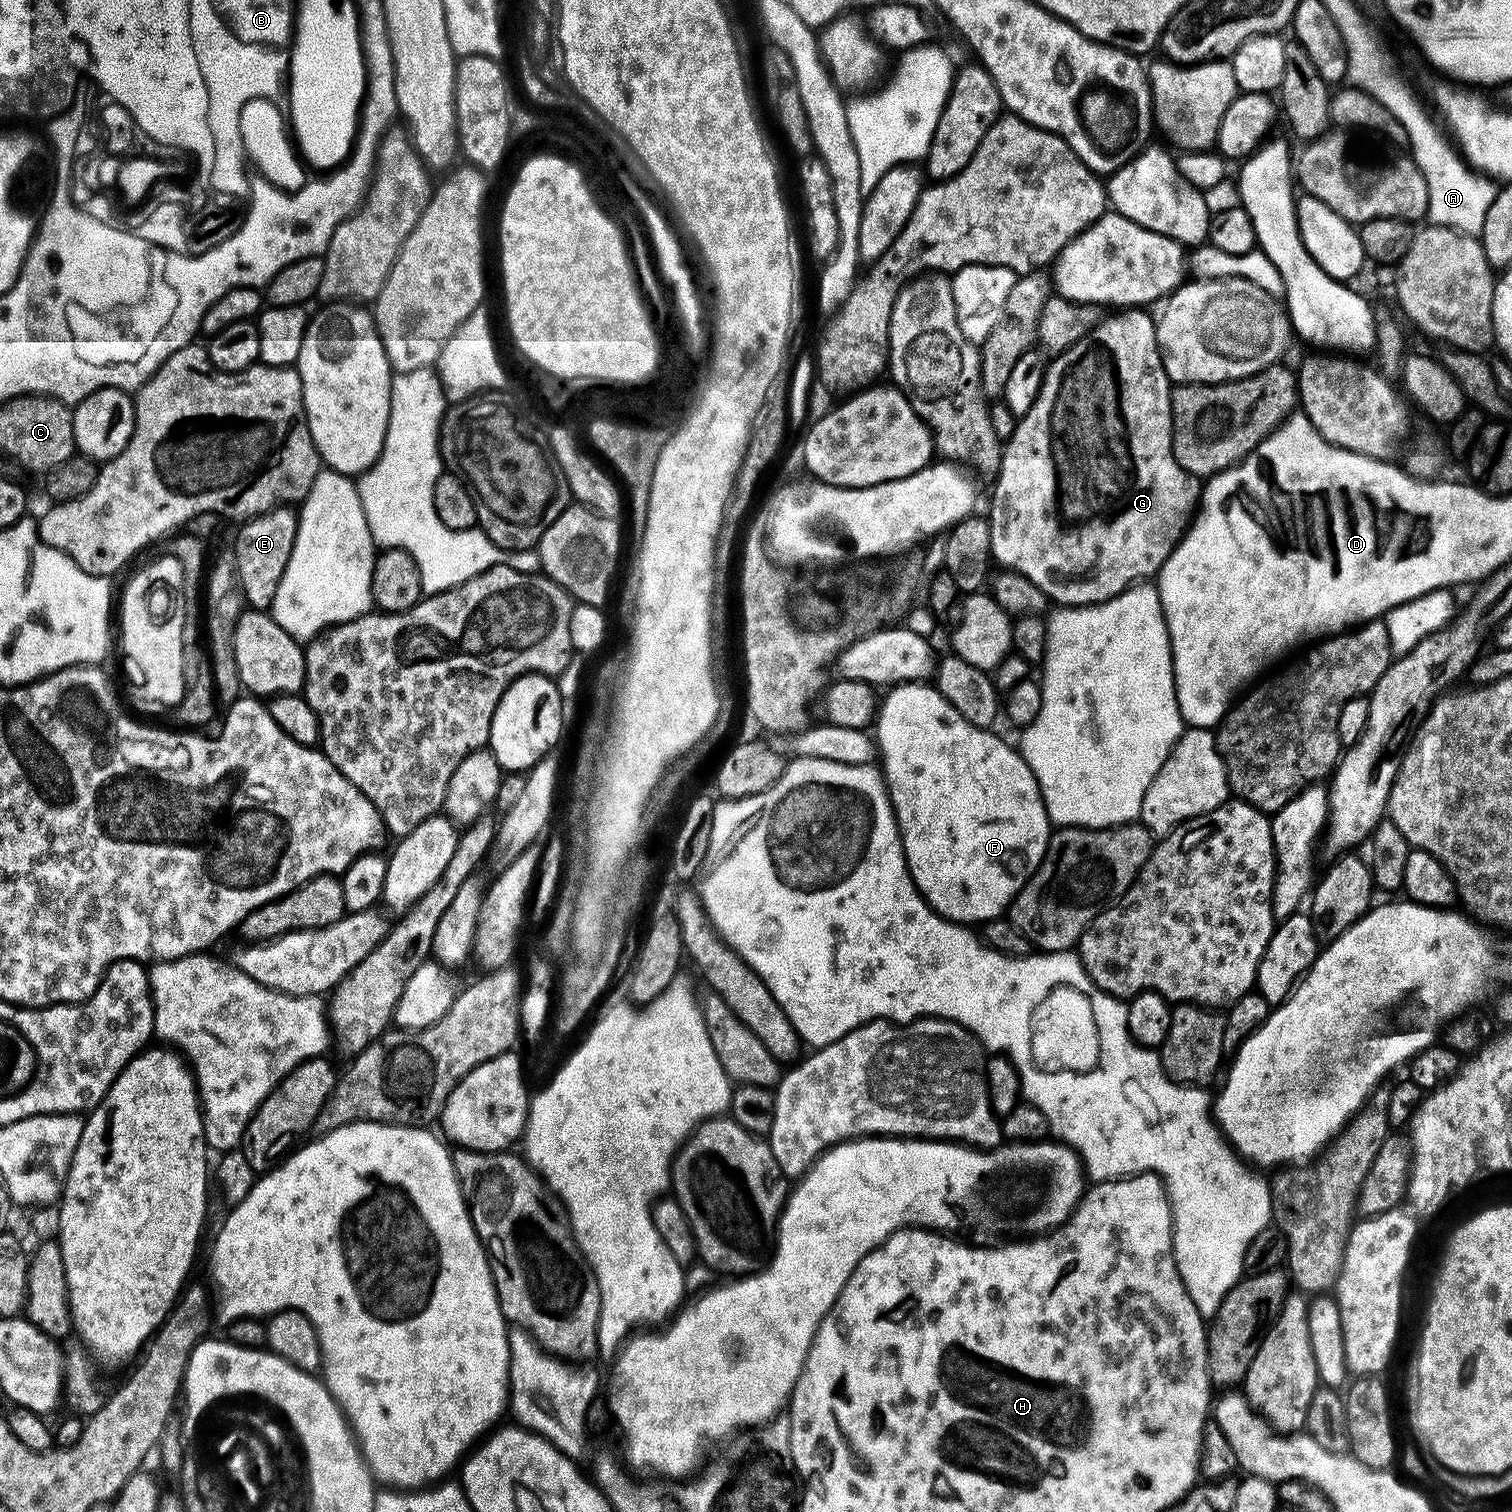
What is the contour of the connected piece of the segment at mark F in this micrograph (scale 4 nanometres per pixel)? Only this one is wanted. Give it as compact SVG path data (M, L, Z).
M931 683L898 684L889 692L892 693L885 700L883 697L878 708L878 715L874 720L874 729L876 728L874 740L878 745L879 755L880 752L884 755L882 775L888 785L888 796L892 800L892 812L896 816L896 825L900 827L900 840L904 843L904 856L908 859L908 870L912 874L912 881L920 889L920 895L947 920L955 920L956 923L965 926L980 926L987 921L999 920L1011 908L1016 895L1024 889L1029 878L1044 861L1044 855L1048 849L1050 821L1038 782L1028 763L1013 745L1011 748L1006 741L999 740L994 734L995 731L979 728L966 722L966 718L962 718L962 714L958 714L958 710L954 710L954 706L950 706L948 699Z

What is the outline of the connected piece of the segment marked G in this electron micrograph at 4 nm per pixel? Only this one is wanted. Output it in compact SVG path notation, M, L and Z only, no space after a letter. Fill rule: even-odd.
M1120 310L1117 316L1106 315L1096 324L1091 327L1083 337L1075 344L1072 344L1065 352L1060 355L1053 355L1050 363L1045 367L1044 379L1040 381L1040 393L1036 395L1034 406L1030 406L1030 410L1025 416L1019 417L1016 421L1016 428L1013 434L1002 448L1002 455L1000 457L1000 471L995 477L994 485L996 489L992 492L992 518L990 516L990 527L992 529L992 551L991 555L1002 563L1007 569L1020 573L1028 579L1034 586L1041 589L1045 597L1049 601L1057 600L1055 603L1060 606L1083 606L1086 604L1101 604L1110 598L1114 598L1125 588L1143 581L1145 578L1152 578L1159 573L1160 568L1166 562L1166 558L1176 547L1178 541L1183 537L1186 529L1189 527L1190 521L1194 516L1194 509L1197 507L1202 491L1201 485L1198 483L1197 477L1188 473L1188 471L1179 464L1172 453L1172 388L1168 384L1168 377L1170 372L1163 368L1161 360L1160 345L1156 340L1156 320L1153 317L1148 317L1144 310Z

